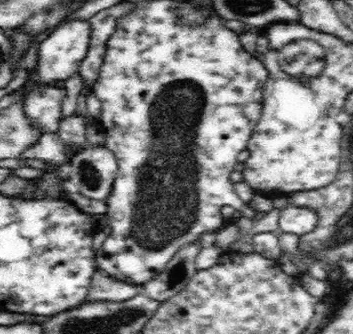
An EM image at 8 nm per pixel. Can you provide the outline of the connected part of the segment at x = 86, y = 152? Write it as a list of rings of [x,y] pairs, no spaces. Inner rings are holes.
[[[87,146],[71,157],[68,187],[90,199],[105,200],[117,177],[117,159],[105,146]]]

